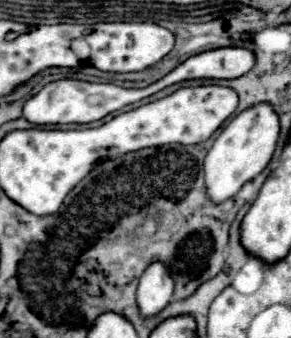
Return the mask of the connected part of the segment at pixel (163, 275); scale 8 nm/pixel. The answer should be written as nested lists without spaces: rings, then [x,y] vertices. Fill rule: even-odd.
[[[162,262],[150,264],[138,284],[138,308],[142,316],[154,316],[160,312],[170,300],[174,292],[174,280],[170,276],[170,268]]]

